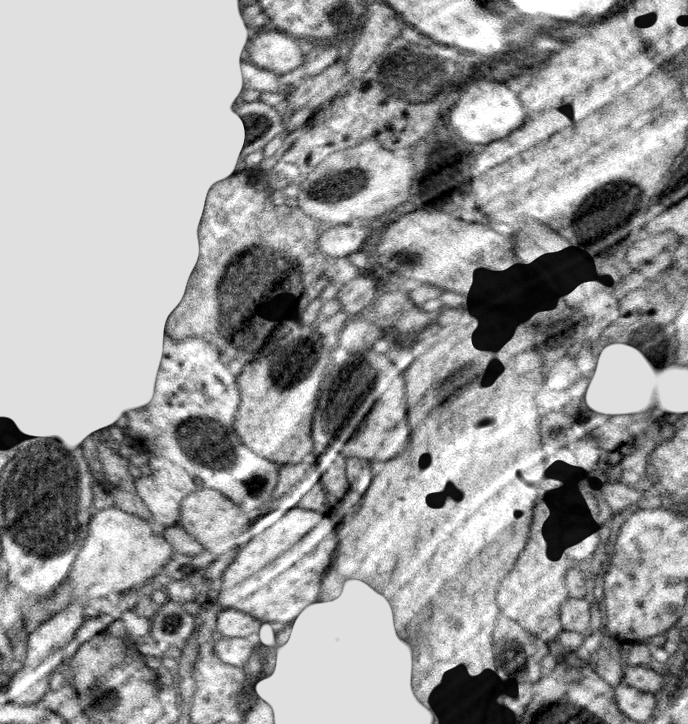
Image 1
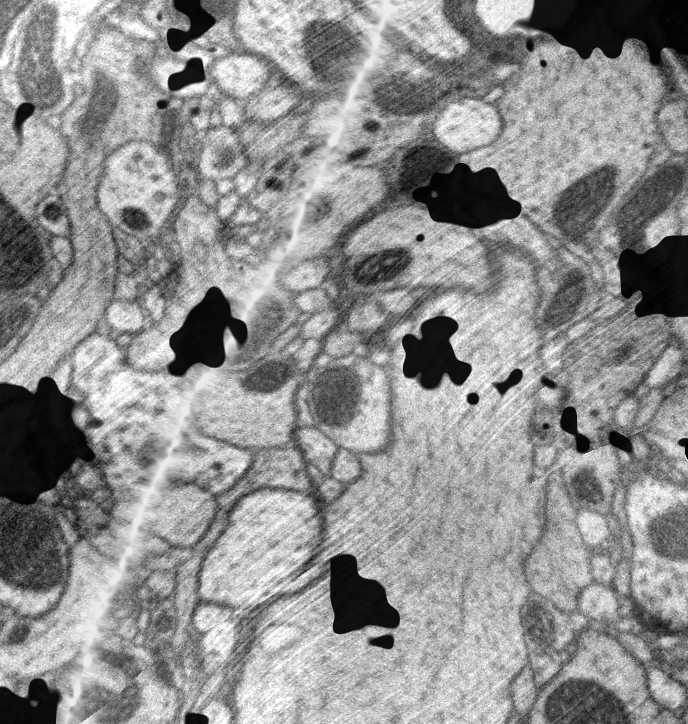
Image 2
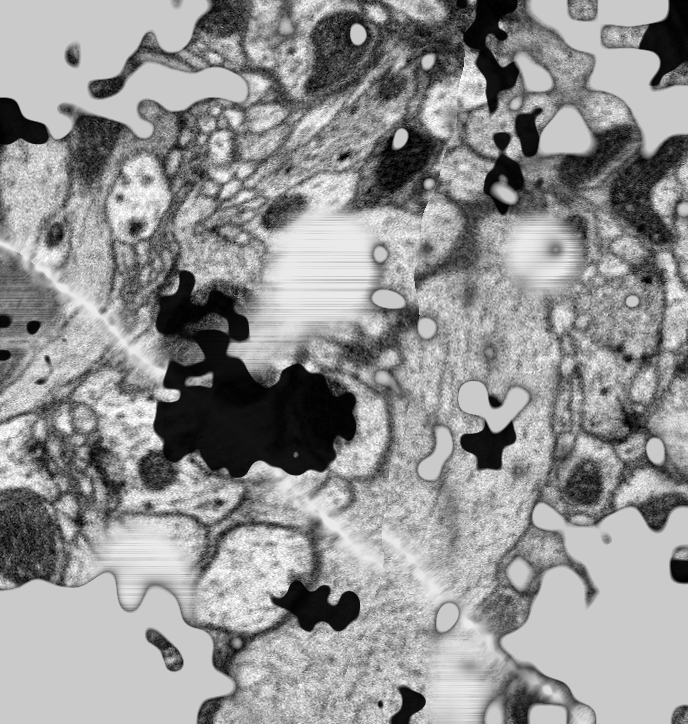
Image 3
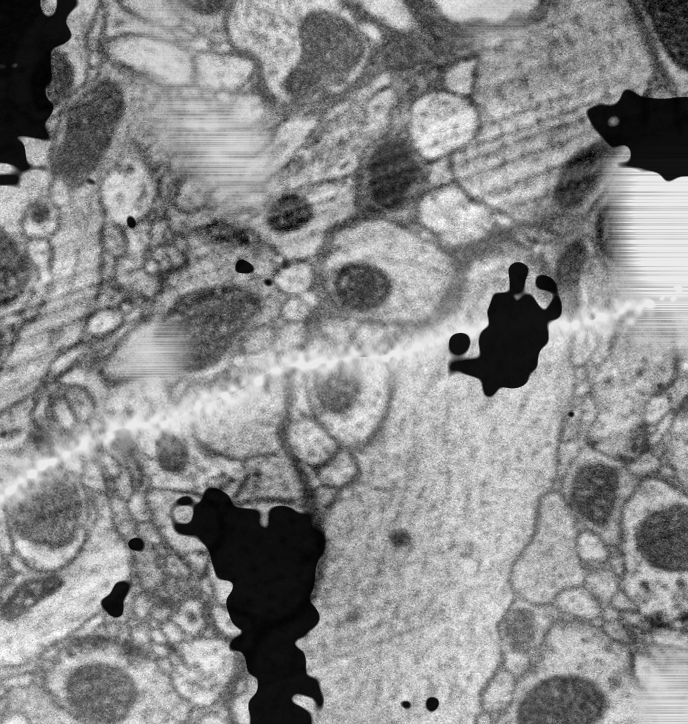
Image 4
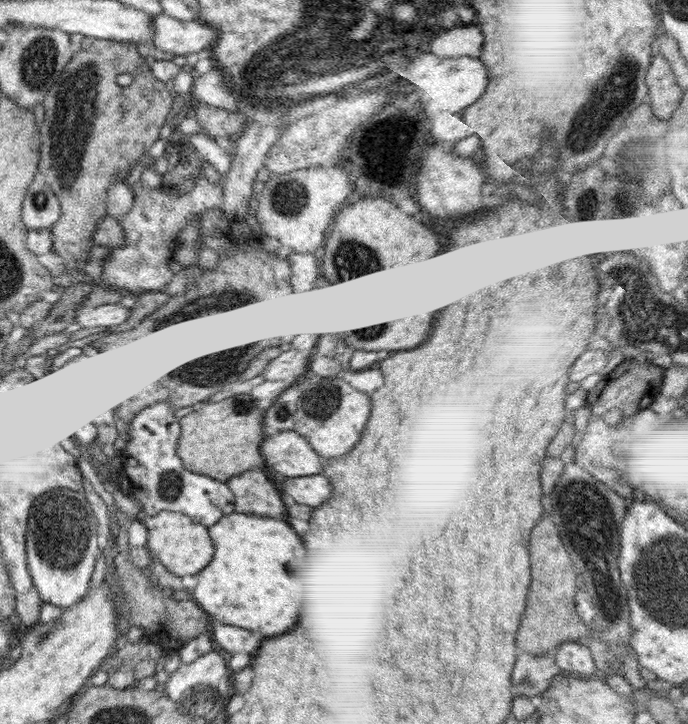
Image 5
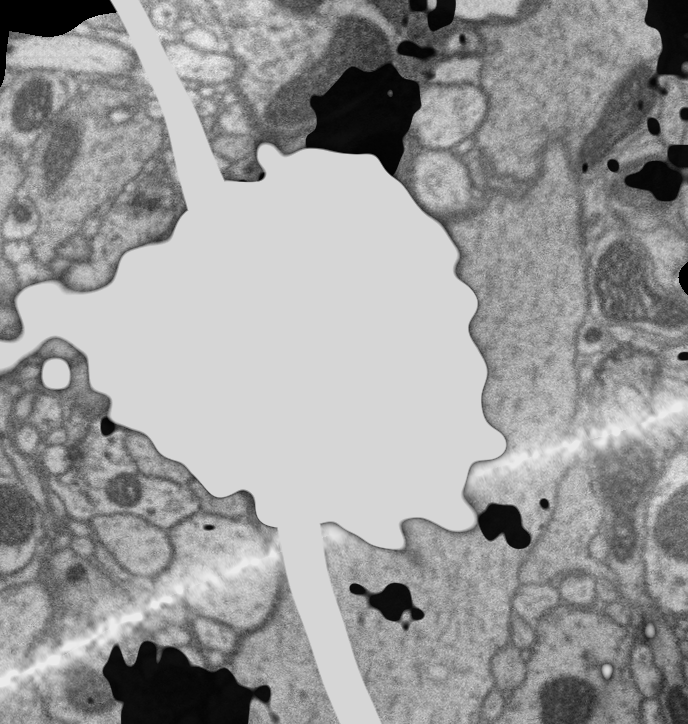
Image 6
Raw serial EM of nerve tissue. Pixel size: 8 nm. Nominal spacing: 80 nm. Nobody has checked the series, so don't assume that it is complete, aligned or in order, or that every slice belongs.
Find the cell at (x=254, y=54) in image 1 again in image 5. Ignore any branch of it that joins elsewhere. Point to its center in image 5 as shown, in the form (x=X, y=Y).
(x=169, y=35)

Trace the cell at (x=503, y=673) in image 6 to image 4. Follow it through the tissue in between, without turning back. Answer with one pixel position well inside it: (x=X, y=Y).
(x=499, y=694)

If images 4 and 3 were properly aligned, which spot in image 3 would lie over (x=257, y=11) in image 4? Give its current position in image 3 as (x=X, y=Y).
(x=270, y=28)

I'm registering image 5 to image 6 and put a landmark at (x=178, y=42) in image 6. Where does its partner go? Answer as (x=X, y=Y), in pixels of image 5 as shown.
(x=151, y=10)

